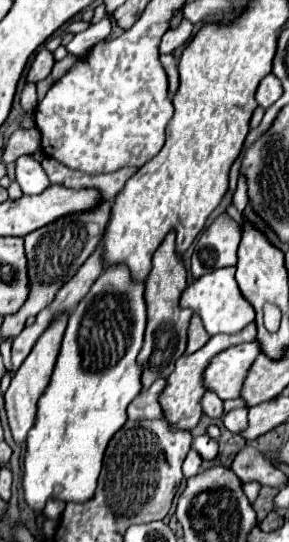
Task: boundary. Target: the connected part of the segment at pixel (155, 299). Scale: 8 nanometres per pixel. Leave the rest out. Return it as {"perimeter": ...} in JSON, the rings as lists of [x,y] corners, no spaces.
{"perimeter":[[[168,234],[162,246],[152,256],[152,272],[146,280],[144,300],[148,310],[148,322],[146,322],[144,344],[138,354],[138,364],[142,366],[142,390],[148,390],[156,378],[170,376],[176,360],[184,354],[186,328],[192,316],[192,310],[182,310],[178,306],[178,298],[184,288],[186,288],[186,268],[178,258],[178,254],[174,254],[174,234]]]}

